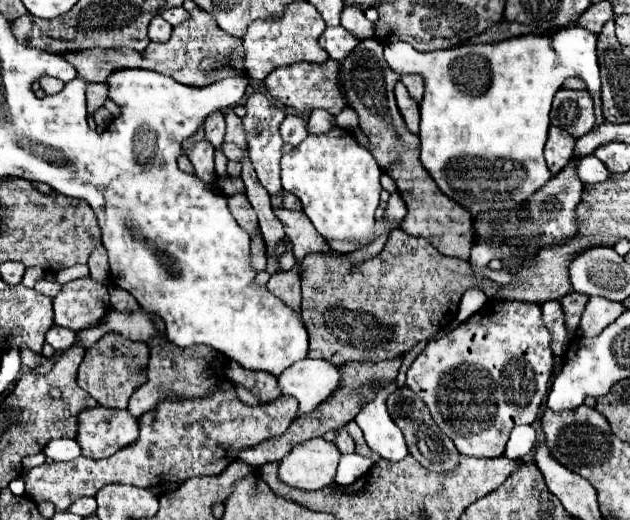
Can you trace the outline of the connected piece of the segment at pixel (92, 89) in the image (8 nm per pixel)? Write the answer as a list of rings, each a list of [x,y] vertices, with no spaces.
[[[88,84],[86,88],[86,98],[88,98],[88,116],[92,118],[94,112],[104,104],[108,98],[108,88],[106,84]]]

